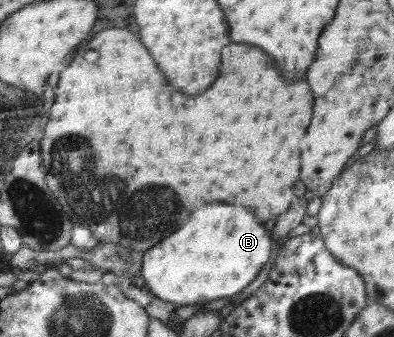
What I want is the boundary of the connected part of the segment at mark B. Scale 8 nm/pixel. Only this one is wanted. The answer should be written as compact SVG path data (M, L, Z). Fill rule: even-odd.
M206 204L174 236L143 251L142 278L154 297L177 306L232 297L244 290L272 254L270 232L246 206Z

